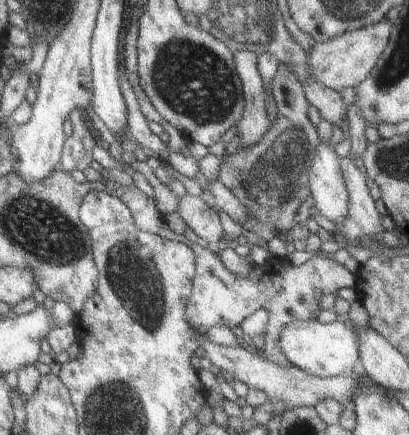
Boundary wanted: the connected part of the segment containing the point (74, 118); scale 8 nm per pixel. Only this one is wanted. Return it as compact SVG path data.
M80 108L73 109L68 119L72 125L72 133L64 139L61 153L55 171L61 171L65 175L78 174L89 166L92 160L91 150L99 143L98 136L88 125Z

